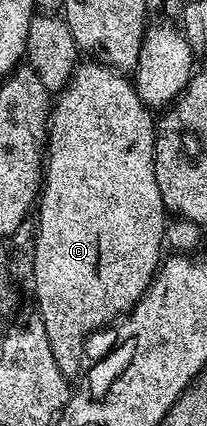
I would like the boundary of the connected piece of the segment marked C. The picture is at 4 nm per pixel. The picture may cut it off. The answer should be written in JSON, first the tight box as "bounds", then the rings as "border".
{"bounds":[32,62,169,378],"border":[[[83,62],[76,67],[74,74],[71,75],[71,81],[62,92],[58,93],[51,109],[47,147],[45,149],[43,186],[37,201],[37,216],[39,212],[39,218],[37,217],[34,221],[36,257],[33,261],[32,278],[35,300],[39,303],[37,314],[43,320],[45,334],[49,334],[49,347],[53,350],[53,358],[57,358],[57,366],[68,378],[75,378],[80,375],[81,369],[84,367],[83,347],[86,346],[91,332],[105,327],[110,320],[116,319],[115,321],[118,321],[120,318],[126,317],[127,313],[135,307],[135,303],[147,293],[148,286],[155,279],[156,272],[159,271],[161,257],[165,252],[164,228],[169,221],[168,213],[163,206],[161,190],[157,186],[157,174],[155,173],[155,126],[157,120],[152,109],[141,102],[134,83],[124,73],[118,72],[116,68],[111,68],[107,64],[87,63],[91,64]]]}

